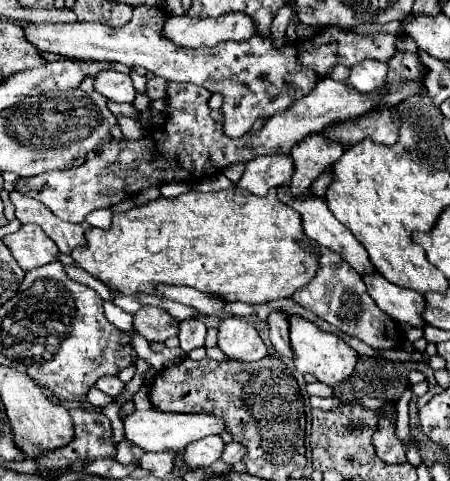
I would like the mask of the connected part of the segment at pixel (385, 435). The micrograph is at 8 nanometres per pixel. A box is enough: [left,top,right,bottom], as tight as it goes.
[373,410,419,464]

